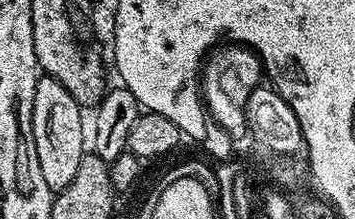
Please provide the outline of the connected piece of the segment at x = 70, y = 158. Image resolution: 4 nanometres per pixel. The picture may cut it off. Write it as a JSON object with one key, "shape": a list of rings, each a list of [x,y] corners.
{"shape":[[[42,74],[39,75],[36,82],[36,98],[32,106],[32,134],[36,142],[36,158],[40,158],[40,174],[44,174],[44,182],[48,182],[51,193],[57,194],[63,192],[70,182],[76,178],[76,170],[80,170],[80,162],[83,156],[88,152],[88,128],[82,125],[82,112],[84,112],[83,105],[76,102],[76,98],[72,98],[72,94],[68,94],[68,90],[64,90],[64,86],[60,86],[60,82],[56,82],[56,78]]]}

